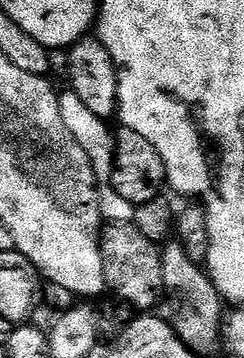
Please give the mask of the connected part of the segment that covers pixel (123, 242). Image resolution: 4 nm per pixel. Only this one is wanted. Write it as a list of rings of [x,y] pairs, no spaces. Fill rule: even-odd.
[[[108,223],[100,234],[100,250],[102,251],[102,267],[104,283],[121,301],[130,303],[133,310],[152,311],[164,293],[162,279],[161,246],[157,242],[146,239],[142,231],[134,223]]]

